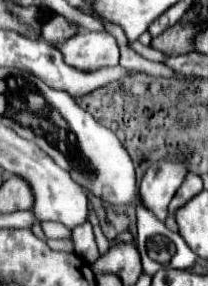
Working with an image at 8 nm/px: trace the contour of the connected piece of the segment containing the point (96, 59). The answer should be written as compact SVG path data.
M84 32L68 38L60 52L64 62L82 72L94 72L98 68L116 66L120 50L116 38L106 32Z

